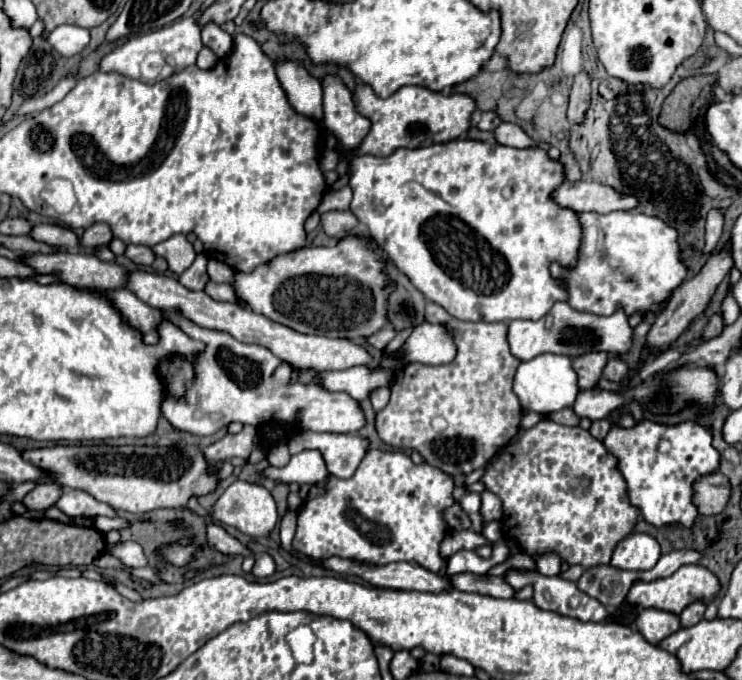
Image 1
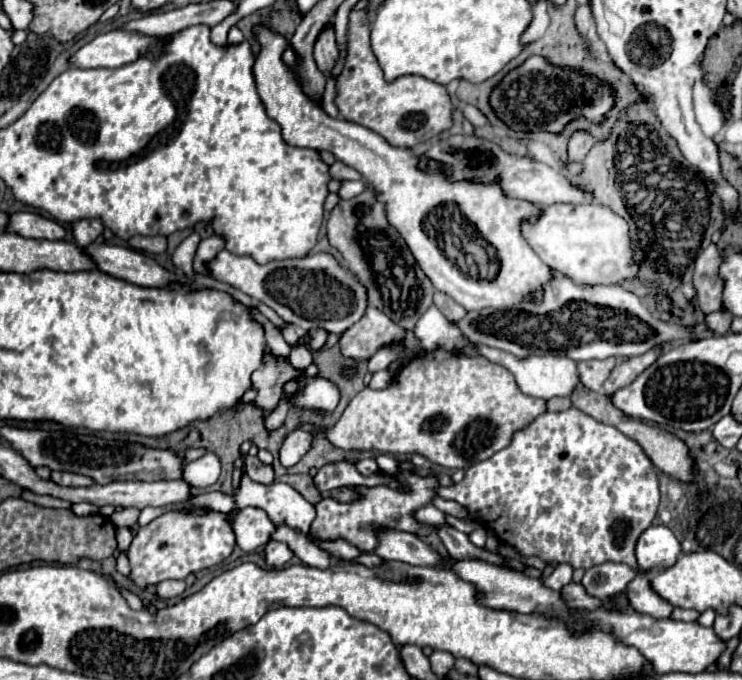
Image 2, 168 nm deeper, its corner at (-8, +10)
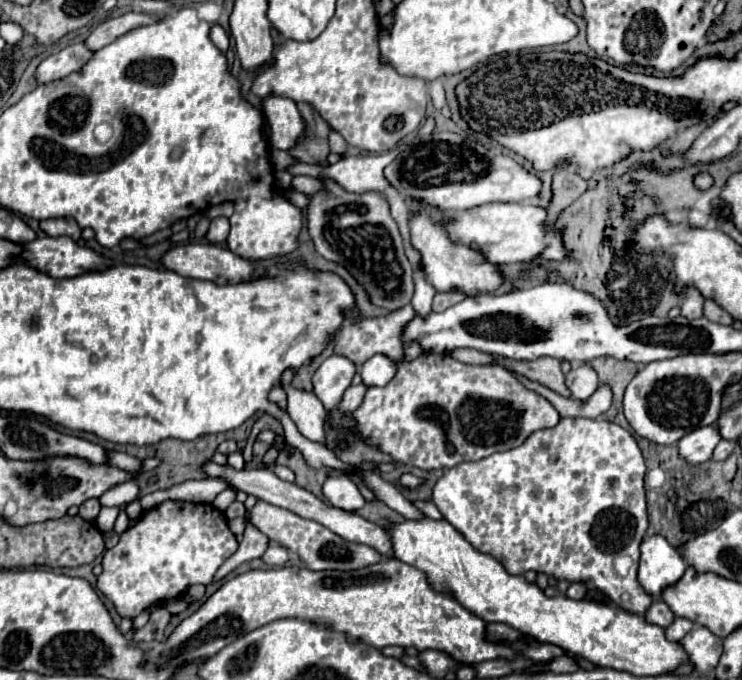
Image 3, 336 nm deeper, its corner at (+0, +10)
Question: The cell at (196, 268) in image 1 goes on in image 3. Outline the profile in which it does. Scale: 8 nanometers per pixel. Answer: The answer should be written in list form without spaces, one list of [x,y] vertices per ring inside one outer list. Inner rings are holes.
[[[215,218],[215,220],[211,220],[211,226],[209,226],[209,232],[207,232],[205,238],[211,244],[219,244],[219,242],[225,242],[227,234],[229,234],[229,222],[227,222],[227,218]]]

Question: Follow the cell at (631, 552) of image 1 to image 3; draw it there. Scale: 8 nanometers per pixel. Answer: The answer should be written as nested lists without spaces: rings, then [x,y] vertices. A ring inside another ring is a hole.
[[[653,534],[641,542],[641,558],[637,578],[645,592],[659,596],[663,588],[675,584],[685,572],[685,560],[665,536]]]

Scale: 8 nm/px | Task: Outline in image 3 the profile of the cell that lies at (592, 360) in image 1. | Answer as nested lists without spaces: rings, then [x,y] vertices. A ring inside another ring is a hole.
[[[589,364],[573,366],[567,374],[567,386],[575,400],[587,400],[599,386],[599,376]]]

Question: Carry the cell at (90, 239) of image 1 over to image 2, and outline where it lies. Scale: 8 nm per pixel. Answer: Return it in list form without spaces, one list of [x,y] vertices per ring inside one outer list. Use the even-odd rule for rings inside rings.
[[[77,220],[71,224],[71,232],[73,232],[75,244],[85,248],[91,242],[95,242],[95,238],[103,232],[103,224],[101,220]]]

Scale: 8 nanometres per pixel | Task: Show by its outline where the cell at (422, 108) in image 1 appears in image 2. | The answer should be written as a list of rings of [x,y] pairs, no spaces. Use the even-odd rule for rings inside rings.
[[[351,10],[347,24],[347,56],[335,82],[335,104],[339,114],[349,122],[381,134],[397,148],[413,148],[419,140],[447,130],[451,126],[451,100],[445,86],[423,76],[399,76],[393,82],[387,82],[369,48],[369,24],[367,10]]]

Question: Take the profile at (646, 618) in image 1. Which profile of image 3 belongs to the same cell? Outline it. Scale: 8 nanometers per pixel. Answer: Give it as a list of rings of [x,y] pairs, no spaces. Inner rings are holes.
[[[561,418],[557,426],[533,432],[517,448],[511,448],[511,450],[505,450],[505,452],[495,452],[495,454],[491,454],[483,460],[477,460],[477,462],[463,462],[463,464],[453,466],[451,470],[447,470],[433,488],[433,504],[439,508],[439,512],[445,516],[445,520],[449,524],[453,524],[465,536],[465,540],[475,550],[479,550],[483,554],[489,554],[495,560],[499,560],[509,574],[523,574],[527,570],[535,570],[535,572],[545,572],[547,576],[553,576],[557,580],[587,582],[587,584],[593,584],[595,588],[599,588],[601,592],[605,592],[619,608],[643,616],[649,610],[649,606],[653,604],[653,596],[647,594],[643,590],[643,586],[637,582],[639,544],[641,544],[641,540],[645,536],[645,530],[647,530],[647,524],[649,524],[643,480],[645,480],[645,460],[641,456],[641,450],[637,446],[635,438],[625,428],[621,428],[621,426],[617,426],[609,420],[603,420],[603,418]],[[617,556],[629,556],[633,560],[633,564],[629,566],[625,576],[615,572],[615,558]]]

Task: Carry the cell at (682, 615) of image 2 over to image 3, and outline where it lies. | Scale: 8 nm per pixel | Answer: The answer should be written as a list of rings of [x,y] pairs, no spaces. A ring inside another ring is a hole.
[[[659,598],[659,600],[655,600],[655,602],[651,604],[651,608],[647,610],[645,620],[651,622],[651,624],[657,624],[657,626],[667,628],[667,626],[671,626],[671,622],[675,620],[675,614],[673,614],[671,608]]]

